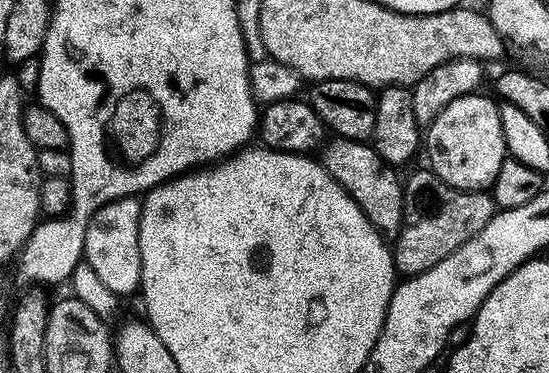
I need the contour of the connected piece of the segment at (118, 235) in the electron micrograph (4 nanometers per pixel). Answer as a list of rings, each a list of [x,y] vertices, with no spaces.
[[[125,196],[113,204],[103,206],[91,218],[85,235],[83,259],[99,273],[99,278],[119,298],[138,291],[141,286],[141,255],[139,254],[139,222],[141,200]]]

